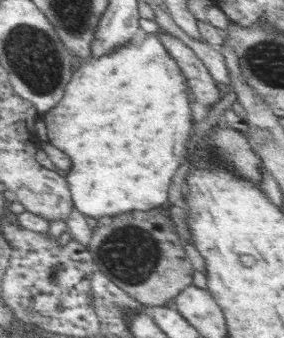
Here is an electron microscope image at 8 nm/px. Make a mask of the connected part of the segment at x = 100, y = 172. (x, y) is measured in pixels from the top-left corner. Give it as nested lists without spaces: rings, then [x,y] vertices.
[[[147,34],[141,41],[131,41],[111,53],[103,55],[103,57],[91,58],[87,65],[79,67],[76,74],[69,80],[61,101],[55,107],[49,109],[46,116],[43,116],[49,142],[62,152],[65,152],[71,160],[71,169],[67,171],[65,179],[67,180],[67,185],[69,185],[73,208],[84,216],[97,219],[101,216],[116,216],[129,211],[149,211],[158,207],[163,208],[167,204],[167,191],[169,191],[171,179],[173,179],[175,171],[179,169],[179,165],[185,160],[187,141],[194,133],[193,125],[195,125],[195,122],[191,112],[192,97],[186,84],[187,79],[183,76],[179,65],[172,60],[156,34]]]

